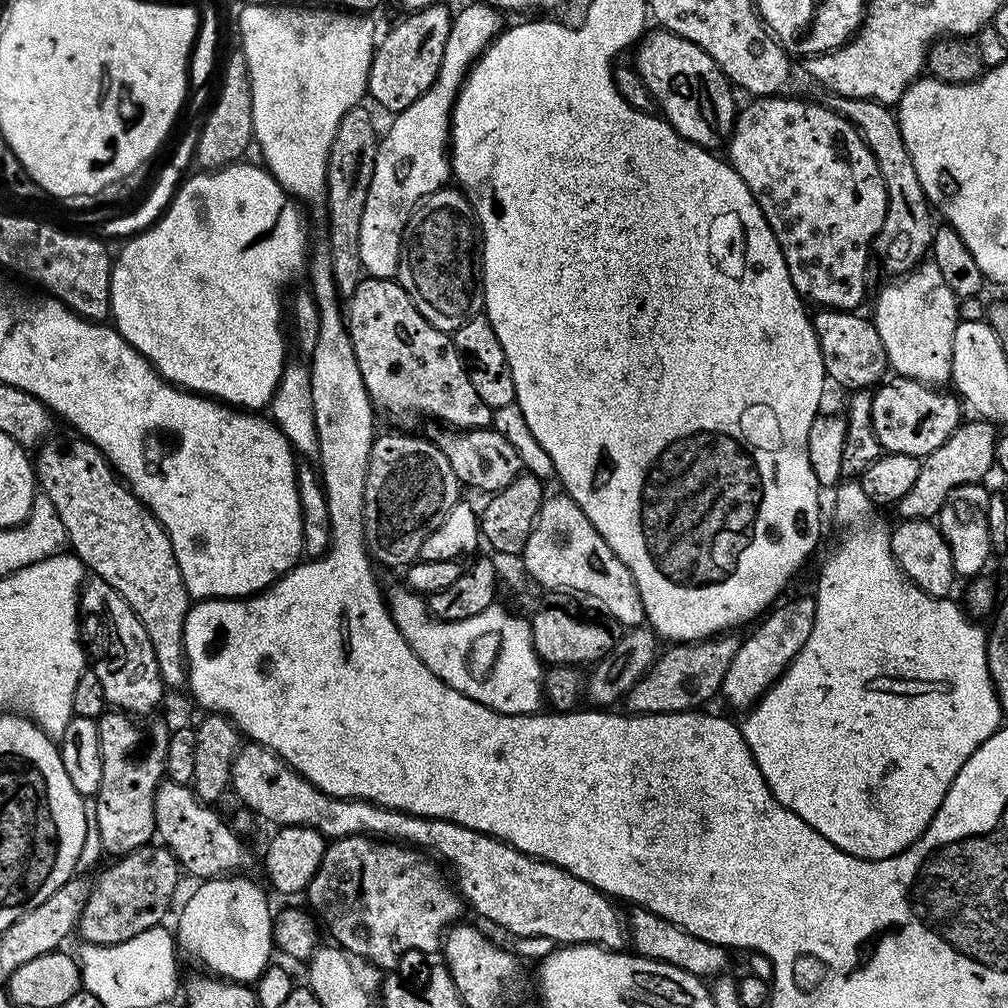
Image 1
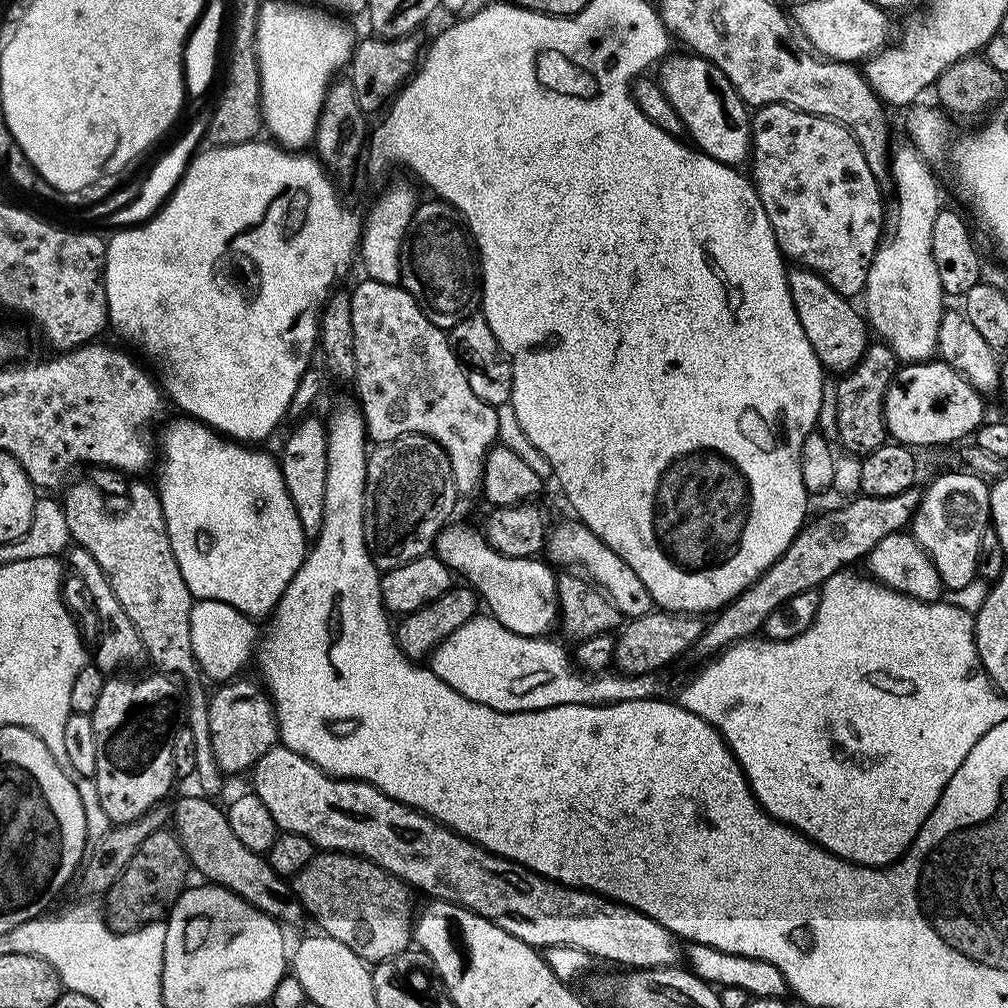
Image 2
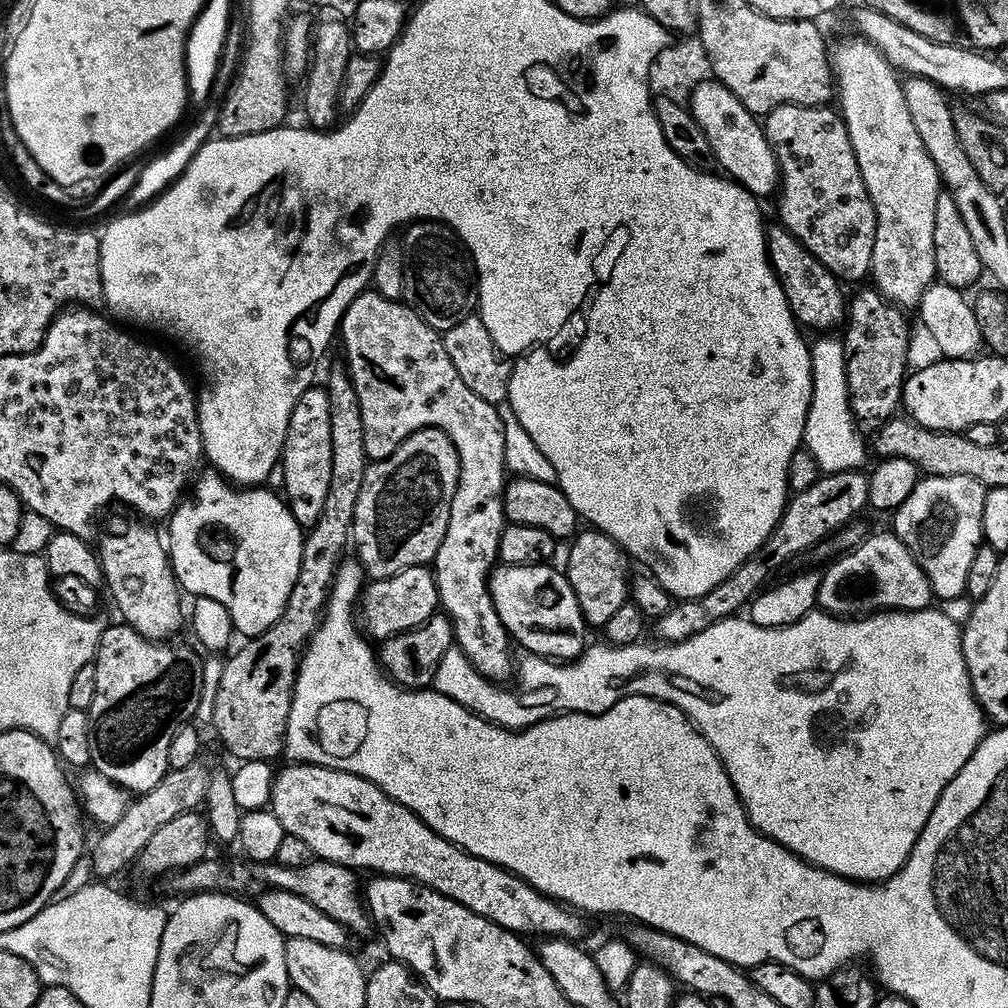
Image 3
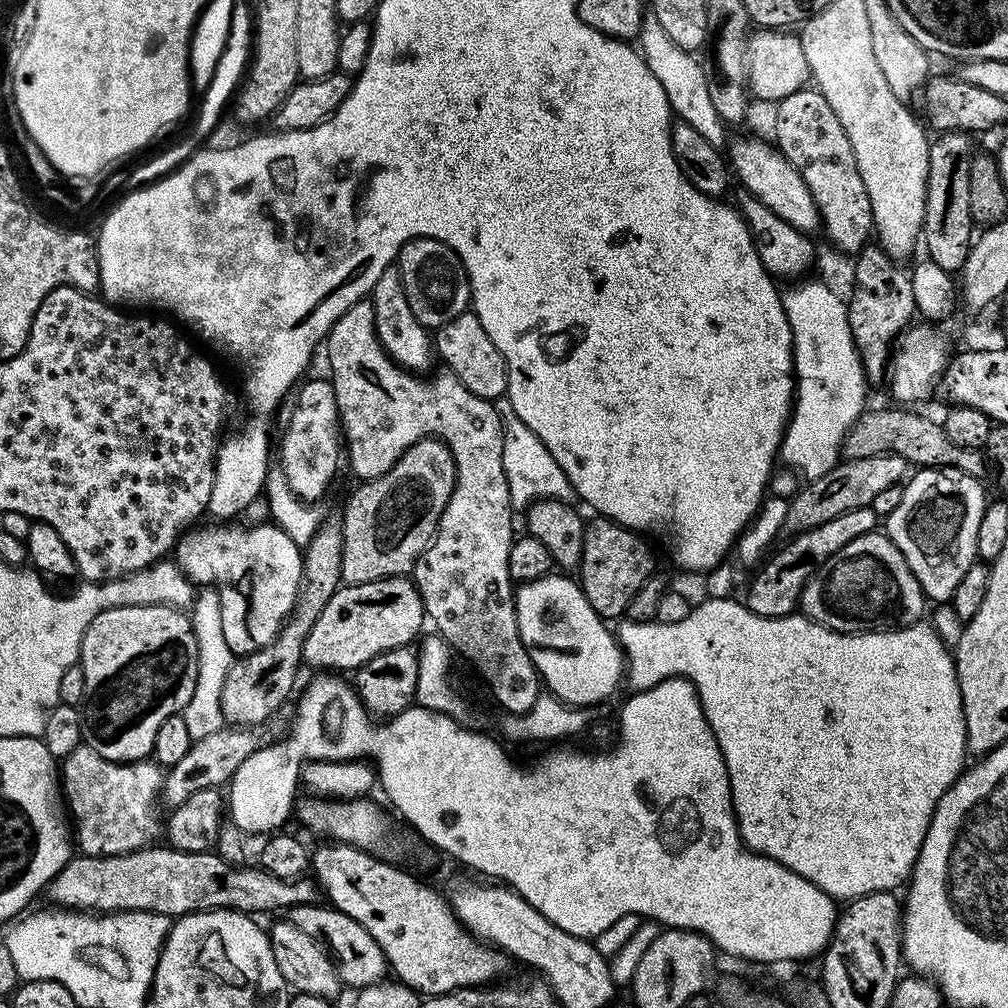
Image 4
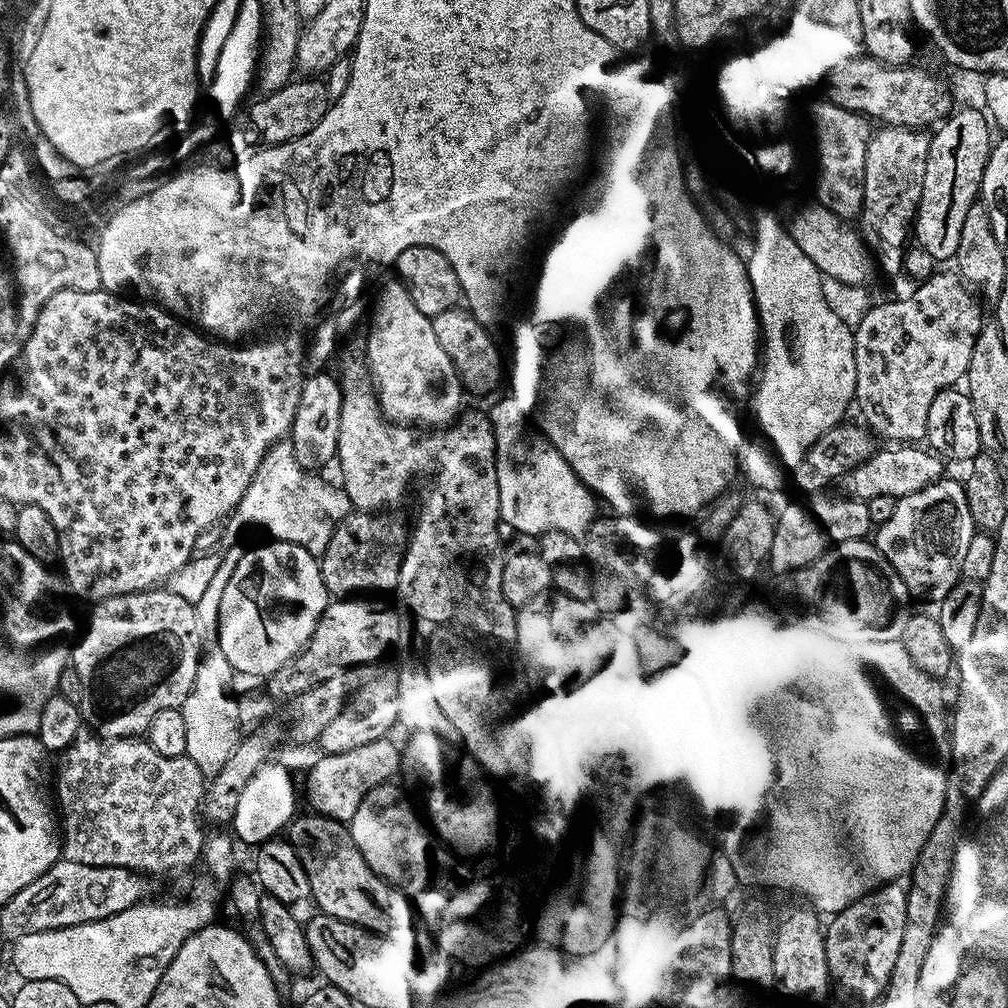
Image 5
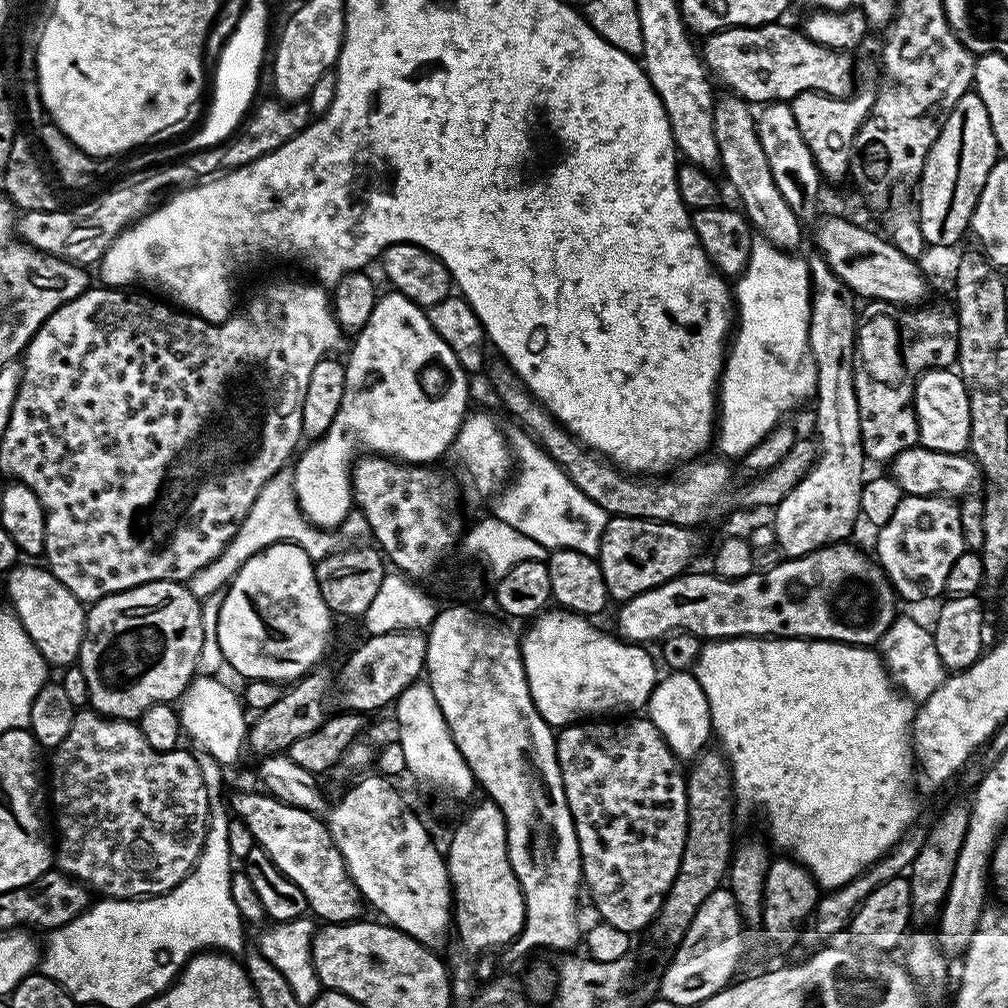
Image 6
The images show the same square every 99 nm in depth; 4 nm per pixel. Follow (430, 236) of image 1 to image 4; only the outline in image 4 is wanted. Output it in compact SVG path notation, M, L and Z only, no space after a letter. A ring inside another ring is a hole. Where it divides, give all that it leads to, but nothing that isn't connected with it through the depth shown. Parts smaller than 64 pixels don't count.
M419 236L400 247L398 267L402 274L402 286L406 290L406 302L414 310L414 318L423 328L435 330L446 326L458 314L469 311L472 303L472 287L464 269L464 263L450 246L429 236Z

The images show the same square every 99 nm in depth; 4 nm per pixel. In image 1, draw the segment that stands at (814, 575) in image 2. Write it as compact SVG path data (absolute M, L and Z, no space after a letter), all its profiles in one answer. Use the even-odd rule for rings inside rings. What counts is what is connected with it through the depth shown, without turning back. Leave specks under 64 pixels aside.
M972 418L972 421L961 423L960 427L938 446L929 456L923 457L918 470L918 479L914 482L906 498L898 505L900 520L932 520L939 517L942 502L954 490L963 484L979 484L988 471L993 471L996 462L997 429L987 420ZM721 634L707 640L676 642L661 651L656 661L638 683L628 691L626 704L633 713L649 716L663 712L691 712L699 709L713 695L719 693L722 678L738 654L741 637L736 634Z

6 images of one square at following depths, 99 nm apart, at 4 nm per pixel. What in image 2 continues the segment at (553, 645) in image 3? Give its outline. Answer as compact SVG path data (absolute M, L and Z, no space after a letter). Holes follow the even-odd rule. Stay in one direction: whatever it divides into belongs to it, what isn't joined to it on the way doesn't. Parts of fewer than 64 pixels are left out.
M457 522L449 523L443 530L438 534L438 538L436 539L434 545L434 555L438 557L442 563L445 564L446 567L452 569L453 573L465 576L467 583L471 585L474 589L477 597L482 598L483 603L484 600L488 603L487 611L490 613L493 620L496 620L502 626L506 626L506 630L510 630L514 634L522 634L523 636L544 636L545 634L551 633L548 632L552 628L552 623L557 623L558 613L560 612L560 602L556 599L556 578L557 573L555 571L551 572L550 569L547 568L546 565L543 564L543 559L533 558L527 556L526 558L506 558L506 554L498 554L498 550L494 550L490 545L488 545L487 540L484 539L483 531L479 527L471 528L468 524L456 524Z

